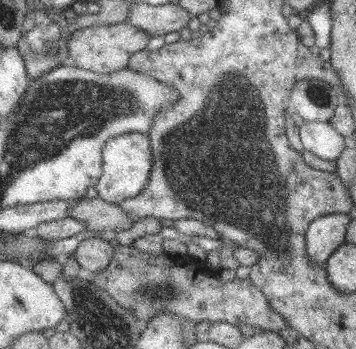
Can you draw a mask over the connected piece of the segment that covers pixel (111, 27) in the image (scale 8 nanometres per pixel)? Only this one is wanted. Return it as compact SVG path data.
M131 22L84 27L75 31L69 40L69 62L99 73L119 71L129 67L135 54L147 49L151 36Z

